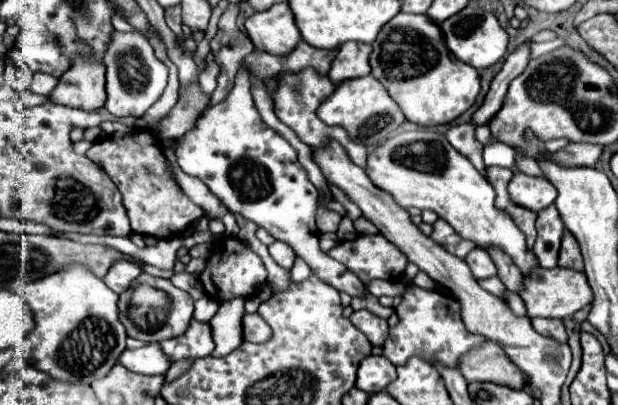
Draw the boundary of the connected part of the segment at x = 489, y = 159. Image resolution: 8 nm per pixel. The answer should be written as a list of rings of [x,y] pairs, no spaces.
[[[499,142],[485,146],[482,157],[486,167],[500,166],[512,168],[512,165],[515,164],[514,150]]]

